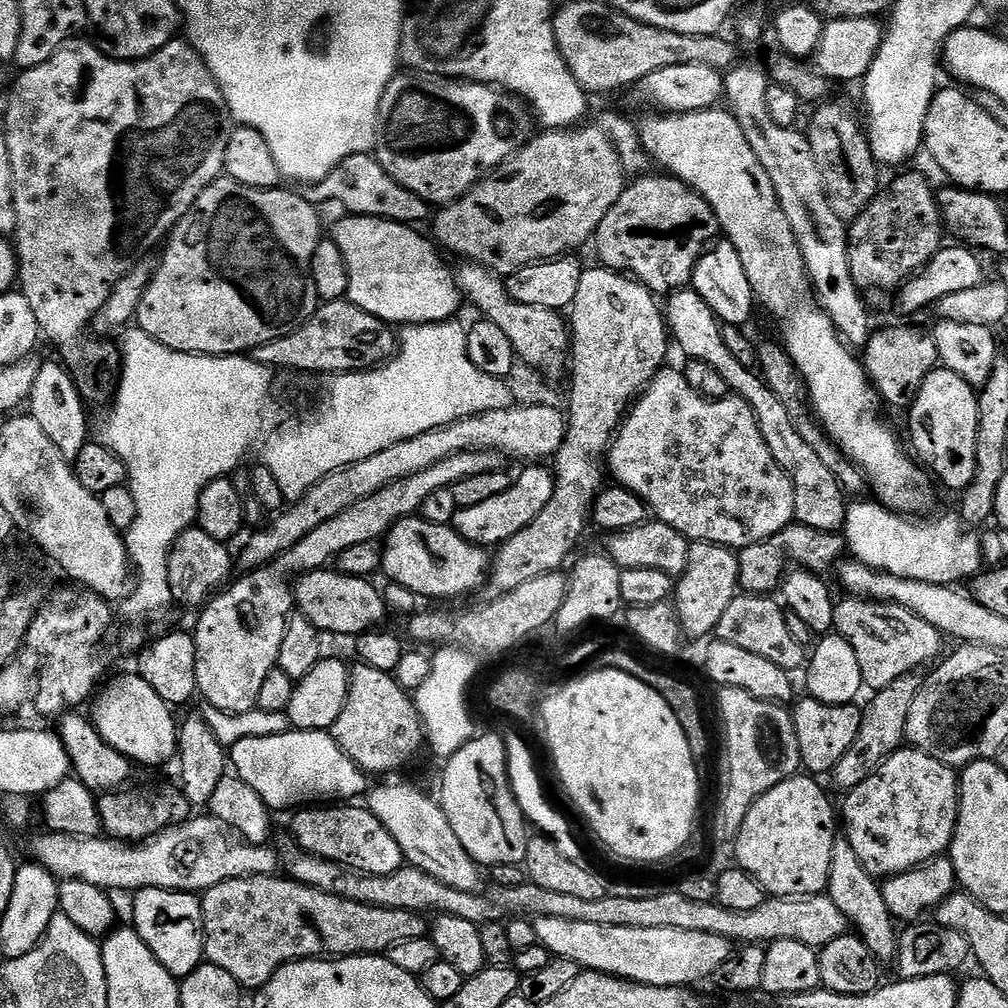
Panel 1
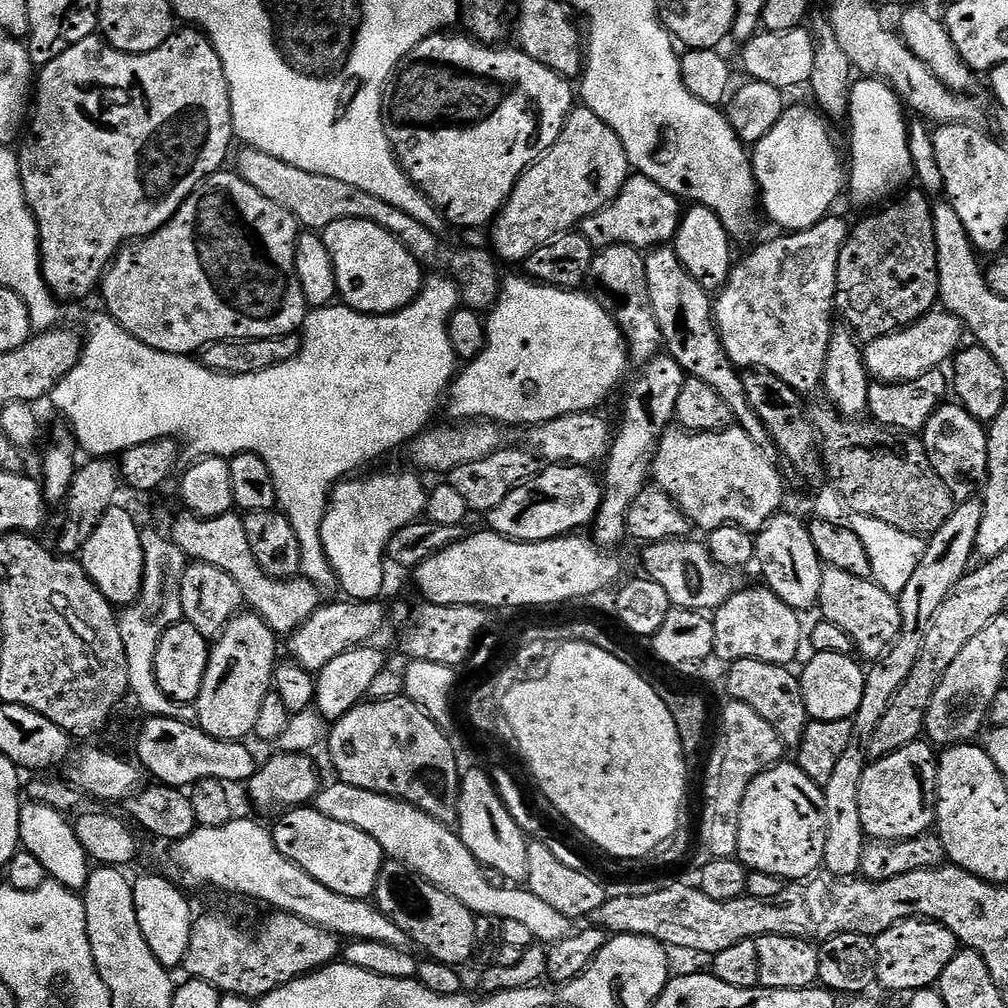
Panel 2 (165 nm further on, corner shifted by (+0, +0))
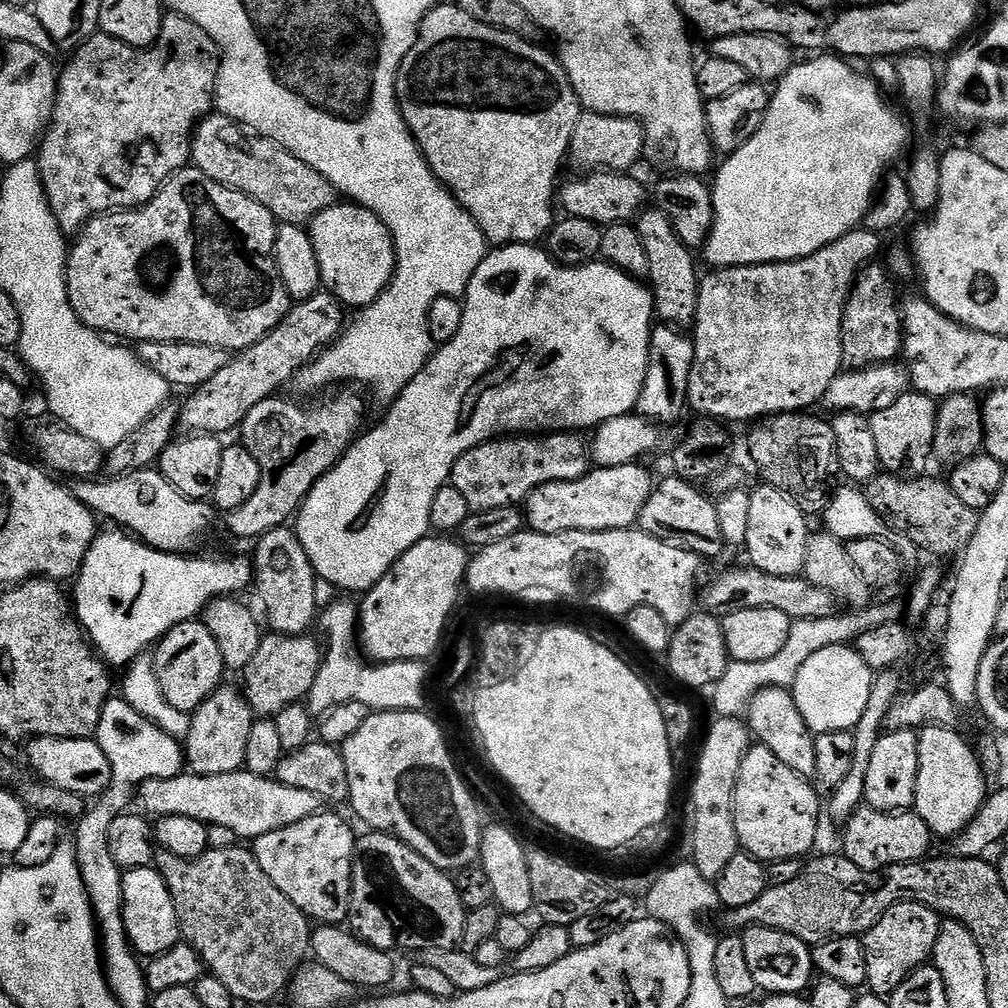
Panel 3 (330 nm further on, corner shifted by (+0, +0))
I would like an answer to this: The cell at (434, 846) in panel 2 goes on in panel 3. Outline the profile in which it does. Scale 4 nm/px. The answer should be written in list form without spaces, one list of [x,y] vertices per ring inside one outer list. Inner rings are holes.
[[[247,770],[217,776],[181,774],[174,778],[165,776],[148,778],[139,788],[138,804],[145,808],[143,811],[149,817],[159,818],[183,814],[185,818],[198,818],[198,822],[203,824],[224,826],[232,830],[239,838],[248,839],[248,842],[255,842],[262,834],[270,834],[270,830],[282,830],[286,826],[294,826],[294,822],[302,822],[302,818],[310,818],[322,808],[322,801],[318,794],[310,794],[308,790],[286,786],[281,780],[271,776],[259,776]]]

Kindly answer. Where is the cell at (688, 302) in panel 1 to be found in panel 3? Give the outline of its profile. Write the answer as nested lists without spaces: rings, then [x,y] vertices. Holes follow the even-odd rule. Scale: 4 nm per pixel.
[[[645,207],[635,221],[635,226],[638,230],[638,238],[642,238],[642,247],[646,249],[648,263],[646,280],[650,285],[655,315],[661,321],[673,326],[691,325],[698,310],[698,290],[701,281],[701,277],[696,276],[693,249],[687,248],[682,238],[678,238],[678,230],[674,230],[663,207]]]

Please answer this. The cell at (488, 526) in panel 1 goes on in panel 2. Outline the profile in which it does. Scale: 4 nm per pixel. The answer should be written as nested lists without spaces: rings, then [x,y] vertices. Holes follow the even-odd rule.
[[[553,464],[545,469],[510,490],[494,510],[487,512],[487,527],[491,531],[518,542],[542,542],[556,540],[591,525],[604,493],[597,473],[595,476],[587,467],[567,464]]]

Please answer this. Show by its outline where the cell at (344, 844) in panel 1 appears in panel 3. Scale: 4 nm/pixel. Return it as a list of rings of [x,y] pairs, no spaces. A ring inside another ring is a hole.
[[[321,810],[310,818],[302,818],[302,822],[294,822],[294,826],[286,826],[282,830],[270,830],[270,834],[262,834],[251,845],[251,852],[256,855],[258,866],[262,866],[266,878],[270,878],[270,882],[274,882],[274,886],[278,886],[278,890],[282,894],[286,894],[286,898],[290,898],[290,902],[294,902],[294,906],[298,906],[298,910],[302,910],[304,915],[311,918],[317,925],[334,924],[343,925],[348,919],[348,903],[350,902],[350,894],[352,893],[352,859],[356,853],[357,833],[352,833],[352,828],[340,816],[335,816],[332,812]]]

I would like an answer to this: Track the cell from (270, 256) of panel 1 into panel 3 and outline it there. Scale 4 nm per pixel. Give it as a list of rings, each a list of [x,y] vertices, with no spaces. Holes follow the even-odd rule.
[[[189,166],[173,174],[158,190],[158,194],[149,204],[140,208],[125,208],[119,212],[110,212],[103,216],[93,216],[75,237],[76,245],[71,245],[68,253],[68,297],[70,306],[74,306],[74,314],[87,328],[92,328],[101,334],[119,338],[124,342],[136,340],[140,344],[146,342],[178,342],[179,344],[201,344],[202,346],[218,346],[225,348],[229,354],[239,354],[245,348],[254,346],[266,334],[273,332],[286,318],[293,301],[278,274],[278,266],[274,258],[274,242],[278,221],[262,202],[254,202],[246,194],[227,188],[224,184],[214,182],[206,174],[202,174],[195,166]]]

